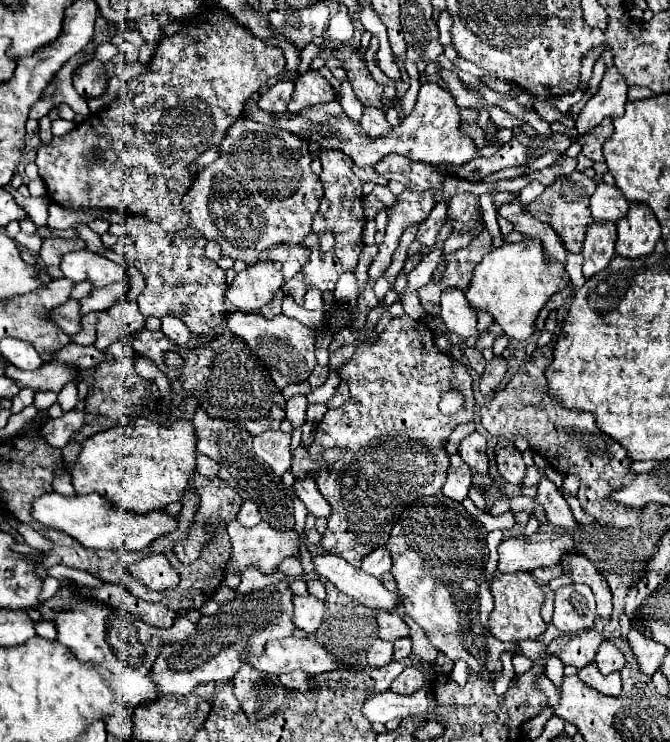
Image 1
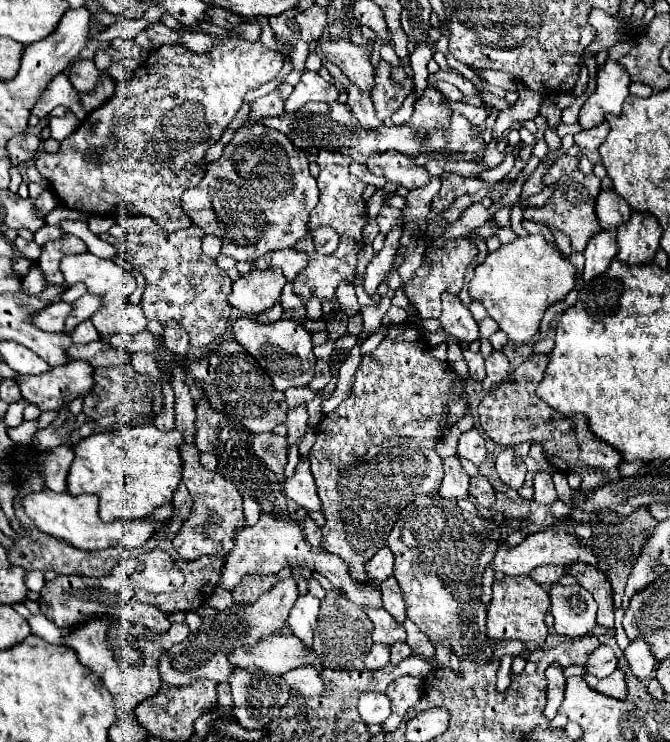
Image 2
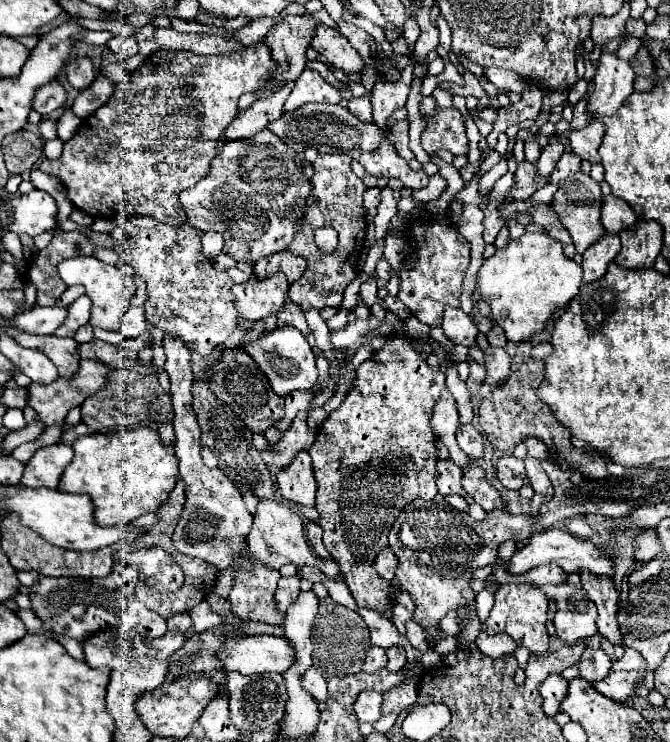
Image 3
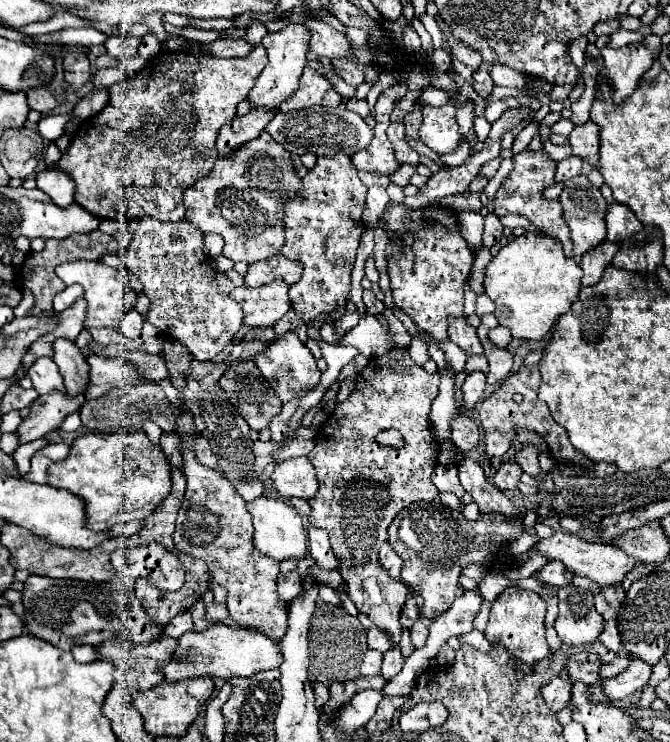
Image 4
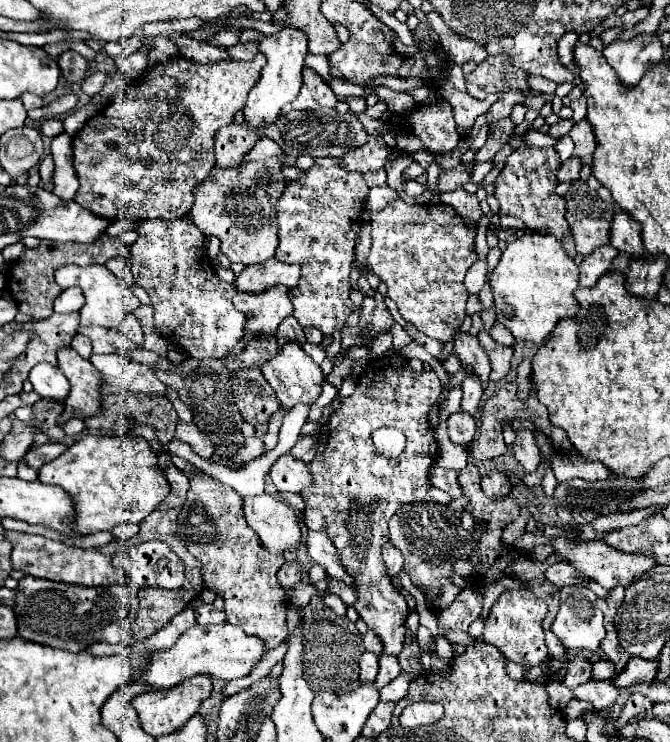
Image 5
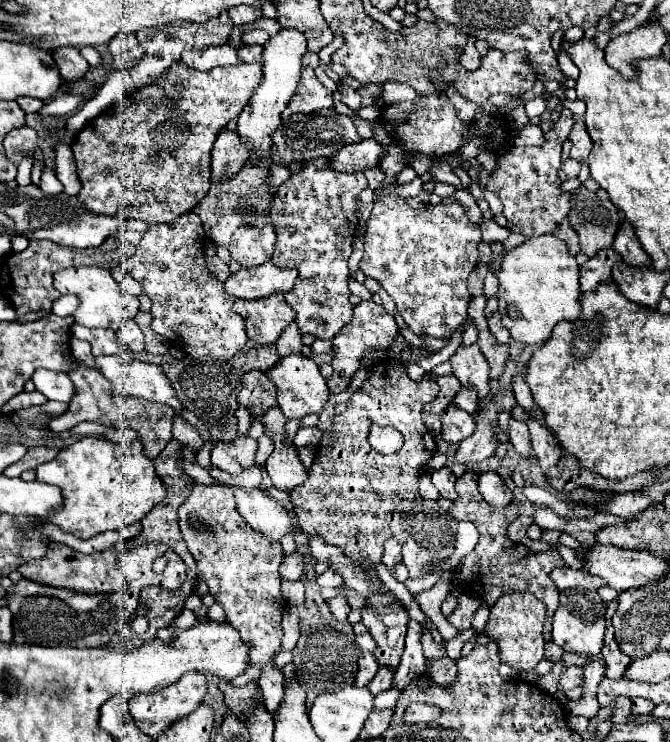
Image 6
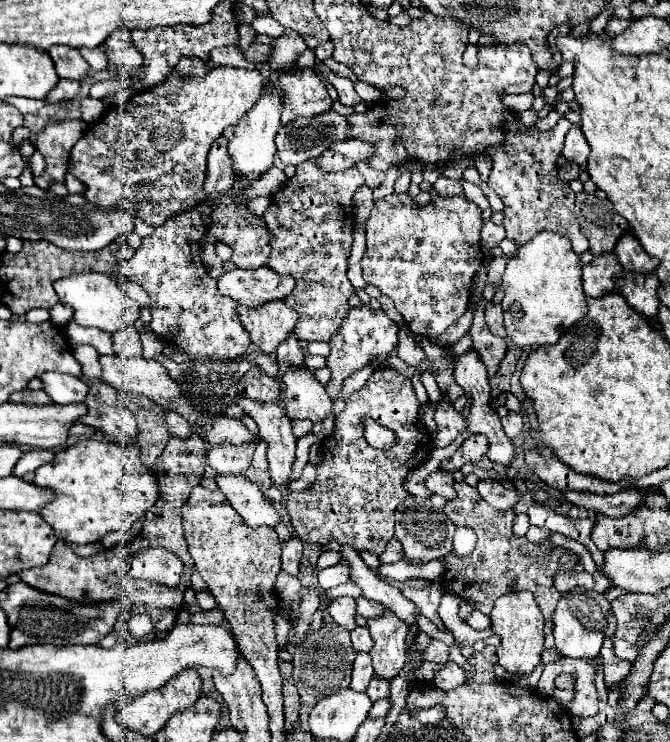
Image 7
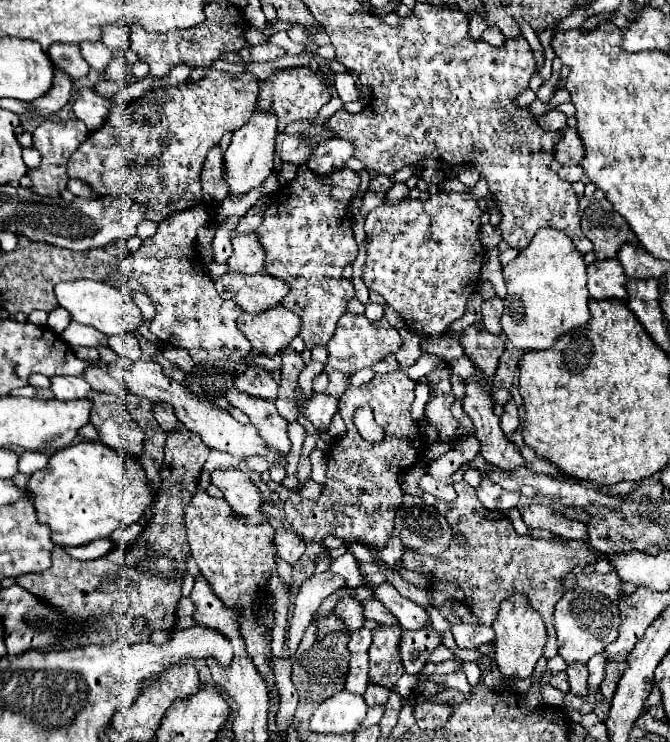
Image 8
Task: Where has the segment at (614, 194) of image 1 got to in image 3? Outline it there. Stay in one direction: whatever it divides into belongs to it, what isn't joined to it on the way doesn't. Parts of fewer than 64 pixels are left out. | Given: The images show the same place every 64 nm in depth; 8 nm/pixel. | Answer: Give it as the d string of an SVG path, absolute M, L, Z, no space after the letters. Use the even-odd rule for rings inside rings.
M606 196L602 206L602 224L608 234L620 234L622 230L632 228L632 224L638 222L638 216L624 204L624 200L616 196Z

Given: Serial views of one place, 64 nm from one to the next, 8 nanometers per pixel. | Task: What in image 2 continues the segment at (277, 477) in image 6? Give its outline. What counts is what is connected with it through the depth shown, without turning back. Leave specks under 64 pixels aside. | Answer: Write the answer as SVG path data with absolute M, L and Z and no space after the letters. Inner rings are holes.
M308 426L306 434L299 444L299 462L296 464L294 476L284 478L284 494L306 510L320 510L320 498L316 496L316 484L314 484L314 476L310 472L308 456L315 441L316 431Z

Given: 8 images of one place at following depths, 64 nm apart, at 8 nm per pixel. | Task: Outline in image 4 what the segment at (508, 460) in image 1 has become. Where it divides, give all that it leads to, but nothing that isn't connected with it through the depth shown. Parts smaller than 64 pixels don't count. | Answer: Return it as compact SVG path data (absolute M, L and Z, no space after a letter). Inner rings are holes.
M502 464L500 466L500 470L494 474L494 478L492 478L492 482L494 482L494 486L498 488L498 490L514 490L516 486L518 486L518 482L520 482L520 474L522 474L522 470L518 468L518 464Z

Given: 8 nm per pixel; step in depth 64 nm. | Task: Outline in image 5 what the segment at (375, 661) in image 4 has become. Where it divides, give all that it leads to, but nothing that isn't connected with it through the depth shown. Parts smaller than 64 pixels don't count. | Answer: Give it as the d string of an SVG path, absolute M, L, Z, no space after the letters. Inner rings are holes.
M364 652L360 658L360 680L362 682L372 682L378 672L378 654L374 652Z

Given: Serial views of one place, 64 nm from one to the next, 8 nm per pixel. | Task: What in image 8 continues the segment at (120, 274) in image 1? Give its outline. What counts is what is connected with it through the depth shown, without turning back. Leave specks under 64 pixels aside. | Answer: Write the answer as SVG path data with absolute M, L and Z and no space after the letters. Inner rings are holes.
M96 280L64 282L64 284L56 286L56 298L58 298L58 304L70 312L74 322L84 324L84 326L92 326L98 332L106 334L108 338L118 336L118 334L136 332L136 328L142 322L140 308L130 298L130 294L126 294L110 284L104 284L104 282L96 282Z

